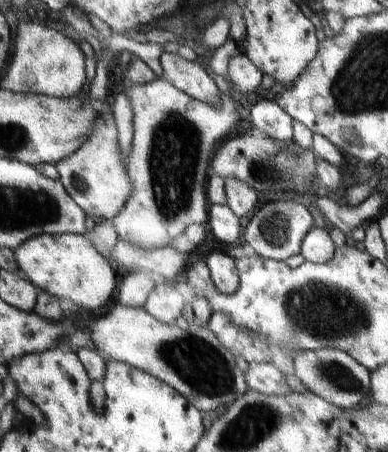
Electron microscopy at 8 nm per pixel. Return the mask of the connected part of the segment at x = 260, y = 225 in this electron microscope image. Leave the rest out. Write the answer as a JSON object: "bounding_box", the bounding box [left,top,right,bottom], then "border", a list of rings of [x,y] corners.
{"bounding_box":[242,200,314,262],"border":[[[290,200],[270,201],[264,204],[259,211],[253,215],[246,227],[242,229],[242,237],[244,237],[245,243],[249,244],[249,246],[255,250],[256,255],[266,259],[285,262],[289,257],[301,252],[302,240],[312,228],[314,228],[313,217],[303,204]]]}

